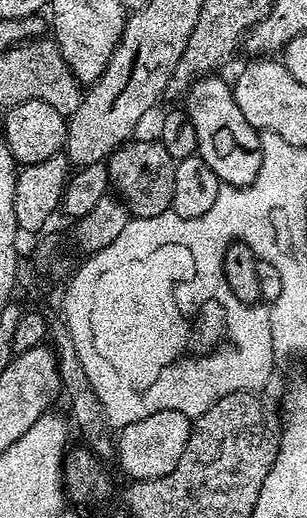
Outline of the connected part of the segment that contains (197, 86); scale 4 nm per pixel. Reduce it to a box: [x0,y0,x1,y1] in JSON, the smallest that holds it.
[185,74,261,188]

